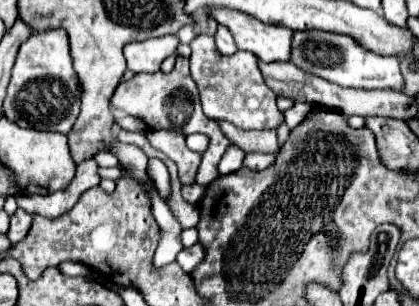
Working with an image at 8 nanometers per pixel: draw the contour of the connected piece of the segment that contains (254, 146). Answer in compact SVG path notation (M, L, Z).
M218 122L222 132L244 152L276 152L278 136L276 130L240 130L230 122Z

